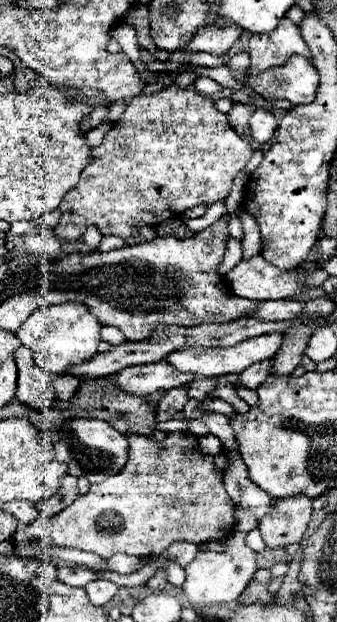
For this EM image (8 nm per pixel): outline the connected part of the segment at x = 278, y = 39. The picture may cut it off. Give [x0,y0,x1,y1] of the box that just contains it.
[250,18,310,72]

